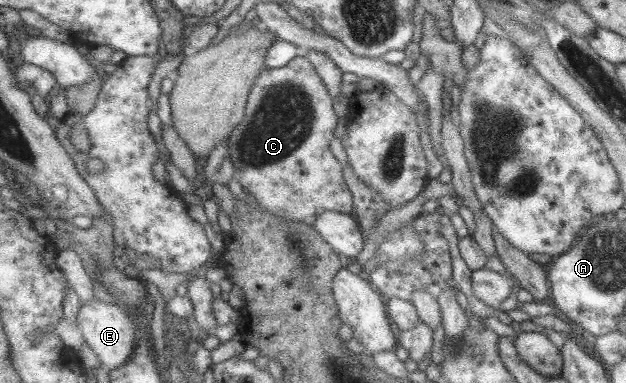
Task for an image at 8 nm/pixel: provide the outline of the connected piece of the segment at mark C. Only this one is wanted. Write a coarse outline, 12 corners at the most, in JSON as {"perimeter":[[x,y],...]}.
{"perimeter":[[302,54],[261,69],[225,140],[265,211],[352,214]]}

